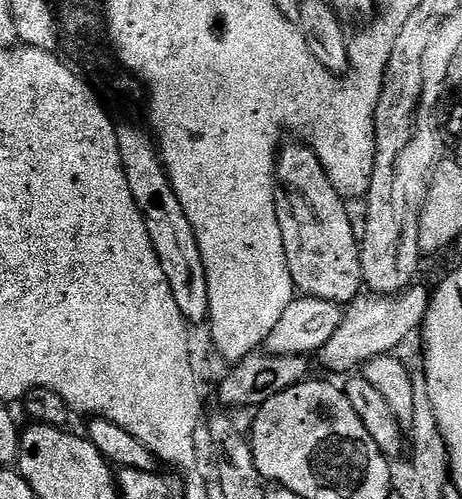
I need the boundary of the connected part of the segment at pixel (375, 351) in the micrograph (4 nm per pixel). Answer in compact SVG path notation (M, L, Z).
M414 285L402 291L399 295L374 295L372 293L362 293L344 308L343 316L339 329L335 329L331 341L327 341L327 345L322 347L319 352L321 363L329 371L349 371L345 373L353 373L356 369L364 368L367 361L379 357L380 355L388 355L396 352L397 346L412 333L413 330L420 328L425 321L425 314L429 308L429 300L431 298L430 288Z

